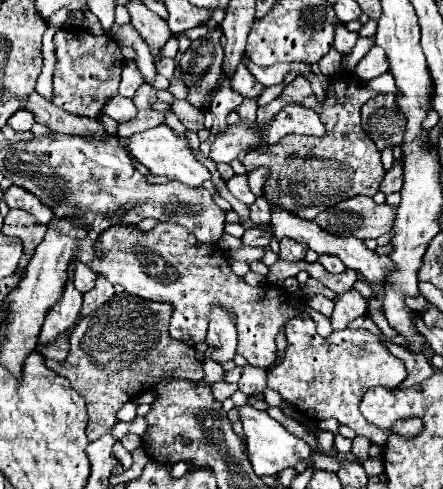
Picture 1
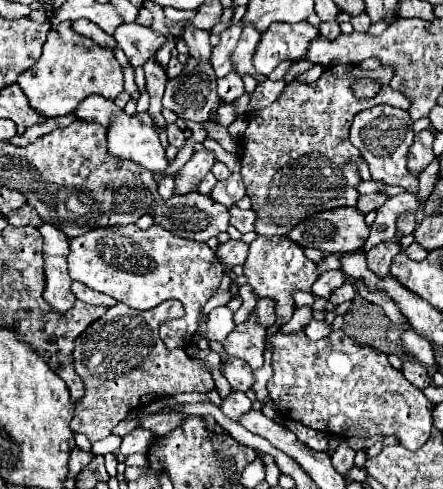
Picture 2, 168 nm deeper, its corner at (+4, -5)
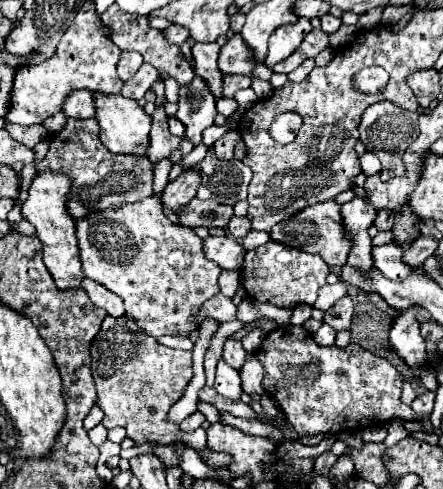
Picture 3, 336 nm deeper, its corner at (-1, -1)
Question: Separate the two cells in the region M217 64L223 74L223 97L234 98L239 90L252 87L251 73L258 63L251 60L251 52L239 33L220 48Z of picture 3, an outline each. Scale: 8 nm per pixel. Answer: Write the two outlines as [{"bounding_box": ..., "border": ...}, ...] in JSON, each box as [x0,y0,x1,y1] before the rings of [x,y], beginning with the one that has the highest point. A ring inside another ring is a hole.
[{"bounding_box":[217,33,258,76],"border":[[[236,33],[220,48],[217,64],[222,74],[251,76],[258,63],[251,60],[251,52]]]},{"bounding_box":[223,74,252,98],"border":[[[223,74],[223,97],[234,98],[234,94],[239,90],[252,87],[251,76]]]}]

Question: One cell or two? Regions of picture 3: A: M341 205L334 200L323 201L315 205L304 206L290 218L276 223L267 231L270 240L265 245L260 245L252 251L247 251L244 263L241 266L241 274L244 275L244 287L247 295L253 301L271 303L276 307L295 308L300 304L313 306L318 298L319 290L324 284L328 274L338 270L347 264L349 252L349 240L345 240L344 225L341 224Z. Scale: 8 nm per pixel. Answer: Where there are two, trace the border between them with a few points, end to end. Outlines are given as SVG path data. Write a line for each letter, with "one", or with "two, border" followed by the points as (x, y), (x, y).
A: two, border (270, 240), (299, 248), (308, 253), (314, 253), (333, 269)

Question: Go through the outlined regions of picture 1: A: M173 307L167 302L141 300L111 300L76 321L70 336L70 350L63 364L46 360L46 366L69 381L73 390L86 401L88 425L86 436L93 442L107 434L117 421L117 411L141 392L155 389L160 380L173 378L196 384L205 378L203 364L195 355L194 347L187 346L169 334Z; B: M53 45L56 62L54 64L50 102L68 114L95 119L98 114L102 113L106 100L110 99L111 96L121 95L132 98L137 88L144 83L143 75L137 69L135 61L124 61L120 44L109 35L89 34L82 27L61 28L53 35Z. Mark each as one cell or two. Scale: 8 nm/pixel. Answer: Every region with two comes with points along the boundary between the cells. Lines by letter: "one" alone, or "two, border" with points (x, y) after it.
A: one
B: two, border (124, 61), (120, 82), (117, 86), (118, 94)

